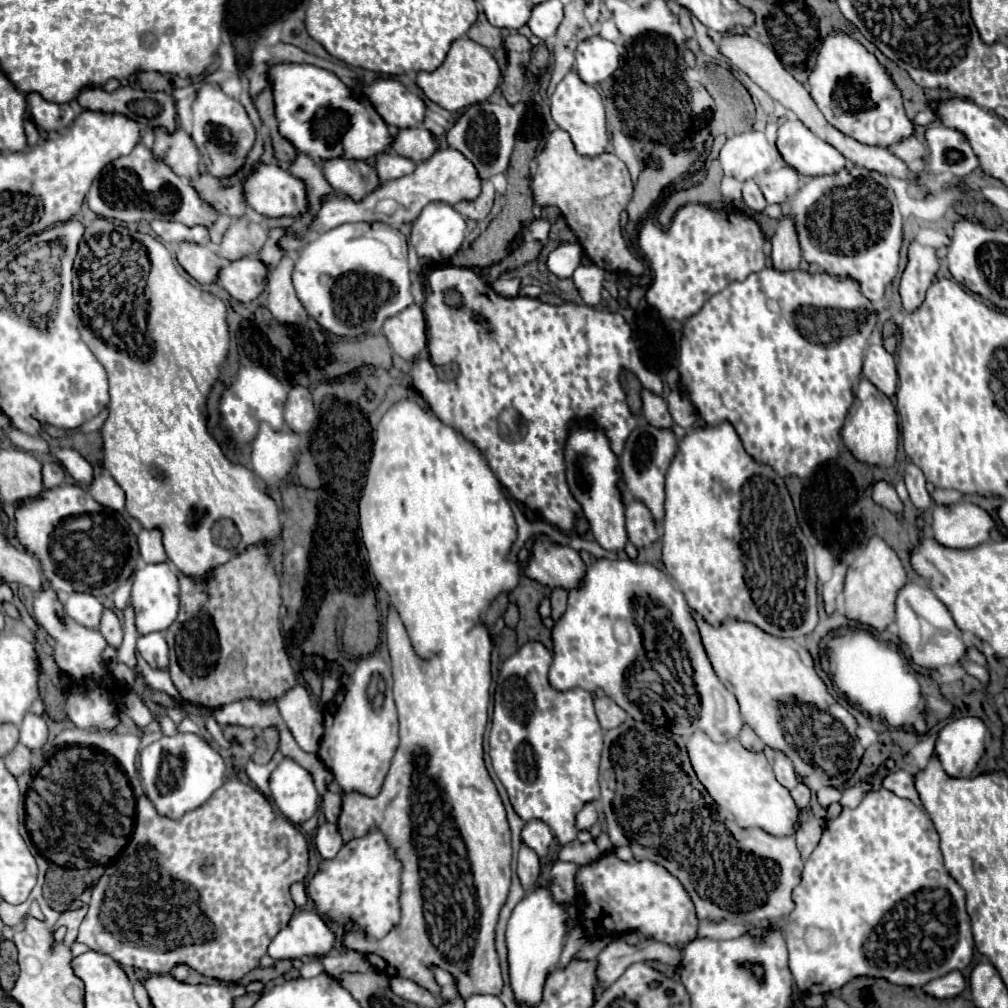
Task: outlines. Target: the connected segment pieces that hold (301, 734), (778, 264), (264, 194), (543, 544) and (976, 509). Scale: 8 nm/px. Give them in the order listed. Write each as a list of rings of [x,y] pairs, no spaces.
[[[298,682],[276,700],[280,716],[304,752],[318,752],[322,738],[322,714],[312,704],[308,690]]]
[[[784,214],[778,220],[778,228],[772,236],[772,262],[778,270],[794,270],[802,260],[800,242],[796,234],[796,220]]]
[[[256,164],[254,170],[242,182],[246,204],[256,212],[276,218],[276,216],[298,216],[306,210],[306,188],[302,180],[294,178],[288,170],[282,170],[278,164]]]
[[[542,534],[532,544],[532,556],[524,568],[524,574],[546,588],[562,586],[570,590],[580,586],[584,570],[586,566],[576,550],[554,544],[550,536]]]
[[[958,502],[934,508],[932,530],[942,546],[974,548],[990,540],[990,532],[996,530],[996,520],[976,504]]]

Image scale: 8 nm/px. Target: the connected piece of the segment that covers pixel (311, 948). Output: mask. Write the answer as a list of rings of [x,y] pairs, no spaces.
[[[300,910],[292,916],[290,924],[276,934],[268,946],[268,954],[274,960],[326,956],[334,948],[334,942],[336,934],[318,912]]]

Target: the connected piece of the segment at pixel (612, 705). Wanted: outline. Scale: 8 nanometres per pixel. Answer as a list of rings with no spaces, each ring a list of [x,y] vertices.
[[[608,696],[596,698],[594,706],[596,706],[596,716],[598,716],[598,722],[600,722],[602,730],[616,728],[626,720],[626,712]]]

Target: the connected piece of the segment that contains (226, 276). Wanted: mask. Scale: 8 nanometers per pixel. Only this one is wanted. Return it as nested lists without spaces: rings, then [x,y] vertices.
[[[252,256],[240,258],[220,268],[218,282],[232,298],[240,302],[250,302],[260,296],[266,286],[266,266]]]

